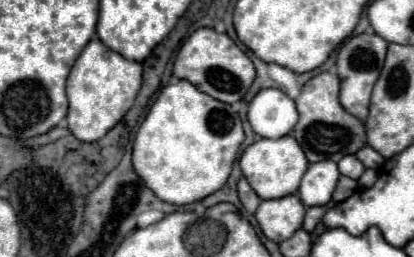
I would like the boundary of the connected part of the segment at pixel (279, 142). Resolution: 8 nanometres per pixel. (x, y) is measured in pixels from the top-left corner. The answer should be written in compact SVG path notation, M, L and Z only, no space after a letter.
M282 136L276 140L270 140L270 138L256 140L242 152L238 164L240 164L244 178L248 180L248 184L254 188L254 192L262 200L294 194L298 190L298 184L300 184L306 168L308 168L308 160L292 136Z

